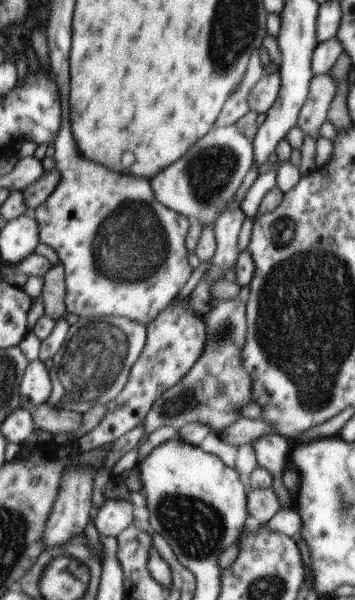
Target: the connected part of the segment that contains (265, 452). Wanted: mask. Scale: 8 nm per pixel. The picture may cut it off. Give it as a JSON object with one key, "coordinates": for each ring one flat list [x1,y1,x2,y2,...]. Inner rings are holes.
{"coordinates":[[266,433,260,439,251,444,255,453,258,466,264,467,272,477,272,491,276,495,276,501,280,503,281,509,290,508,290,493,282,485,282,472,288,467,287,454,291,442,279,433]]}

